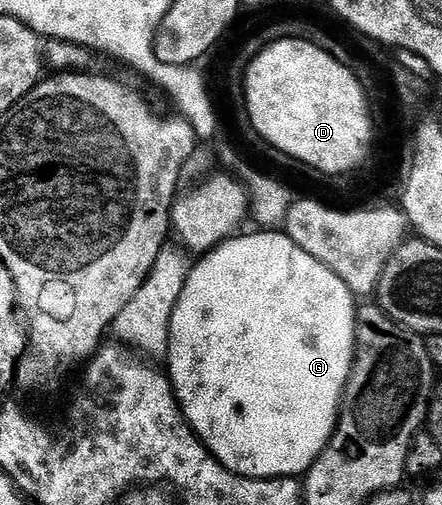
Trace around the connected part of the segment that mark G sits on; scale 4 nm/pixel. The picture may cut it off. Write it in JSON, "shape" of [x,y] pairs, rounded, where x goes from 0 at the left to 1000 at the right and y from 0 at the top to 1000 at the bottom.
{"shape":[[[577,455],[570,467],[559,463],[527,465],[520,473],[495,481],[457,509],[450,525],[434,529],[423,543],[423,556],[410,574],[410,590],[396,600],[387,624],[387,669],[373,699],[376,735],[396,784],[405,790],[405,806],[414,810],[414,826],[459,873],[468,893],[486,909],[498,911],[523,935],[541,943],[570,943],[593,950],[615,950],[620,943],[674,945],[692,937],[704,919],[722,903],[722,879],[738,885],[751,863],[740,848],[756,853],[760,844],[749,836],[749,824],[767,830],[771,804],[758,798],[758,784],[776,792],[776,774],[767,760],[783,766],[794,731],[785,725],[785,705],[803,705],[805,683],[794,677],[794,612],[808,606],[805,588],[792,566],[756,541],[744,527],[695,503],[631,455]]]}

